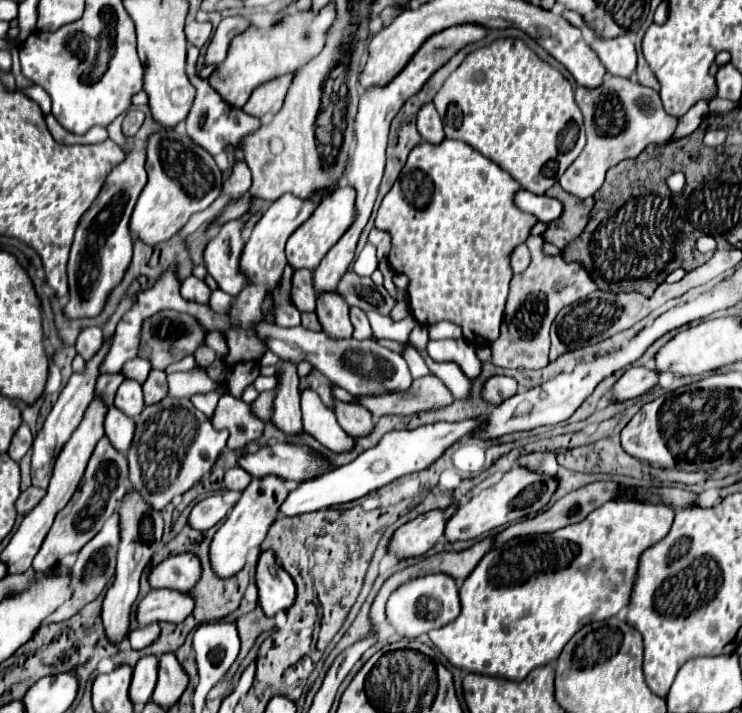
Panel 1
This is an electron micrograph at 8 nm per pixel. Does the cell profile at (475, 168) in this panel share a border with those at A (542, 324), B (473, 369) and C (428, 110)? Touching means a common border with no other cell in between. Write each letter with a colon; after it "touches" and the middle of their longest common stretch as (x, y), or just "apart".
A: touches (504, 310)
B: touches (468, 341)
C: touches (433, 144)

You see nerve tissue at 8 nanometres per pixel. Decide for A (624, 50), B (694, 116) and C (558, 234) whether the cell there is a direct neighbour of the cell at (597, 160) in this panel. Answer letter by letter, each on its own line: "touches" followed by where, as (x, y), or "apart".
A: touches (619, 76)
B: touches (675, 127)
C: touches (573, 194)

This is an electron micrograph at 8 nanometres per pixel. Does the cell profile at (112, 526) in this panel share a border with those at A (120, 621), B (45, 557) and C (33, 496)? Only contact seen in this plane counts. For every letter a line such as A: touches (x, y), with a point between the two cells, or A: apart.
A: touches (118, 547)
B: touches (96, 534)
C: apart

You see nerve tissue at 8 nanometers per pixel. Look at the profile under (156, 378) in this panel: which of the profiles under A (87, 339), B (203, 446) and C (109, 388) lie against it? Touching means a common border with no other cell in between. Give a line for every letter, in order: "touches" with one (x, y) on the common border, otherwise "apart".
A: apart
B: touches (158, 402)
C: apart

